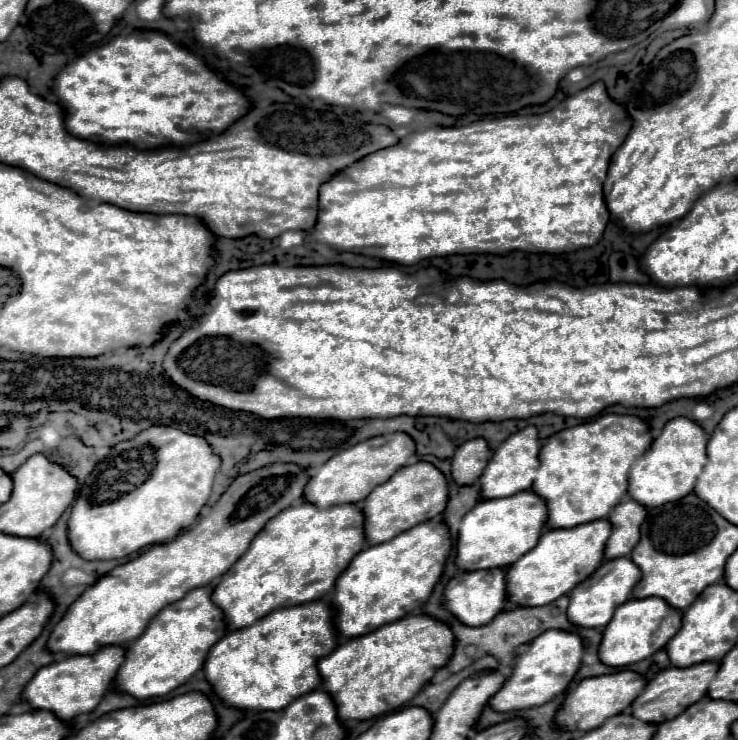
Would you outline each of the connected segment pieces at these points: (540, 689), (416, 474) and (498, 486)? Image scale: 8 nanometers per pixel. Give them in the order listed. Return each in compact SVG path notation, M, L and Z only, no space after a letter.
M565 630L543 632L529 644L529 650L517 658L505 686L491 698L491 706L499 712L509 712L541 706L553 700L571 686L575 674L581 668L583 654L585 654L585 640L577 632L565 632Z
M417 462L405 466L397 470L397 474L393 474L389 482L377 486L363 502L367 540L371 544L387 542L389 538L395 538L397 534L425 520L441 516L447 508L447 502L449 502L449 484L439 468L435 468L431 462Z
M527 426L527 428L511 434L495 450L493 458L489 460L489 466L483 470L483 474L479 478L481 496L483 498L505 498L505 496L513 496L515 492L529 490L533 486L535 472L541 466L539 450L541 450L541 442L539 442L539 434L537 434L537 428L535 426Z

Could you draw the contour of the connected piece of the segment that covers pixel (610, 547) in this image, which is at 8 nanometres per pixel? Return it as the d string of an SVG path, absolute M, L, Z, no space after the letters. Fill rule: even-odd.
M623 500L615 506L615 510L609 514L609 520L613 524L613 532L607 540L605 556L607 558L619 558L629 556L633 546L637 546L641 538L641 524L647 518L647 508L635 500Z

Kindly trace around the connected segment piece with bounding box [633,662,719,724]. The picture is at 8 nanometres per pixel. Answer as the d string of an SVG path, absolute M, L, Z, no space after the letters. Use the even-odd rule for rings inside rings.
M701 662L697 666L687 666L687 668L677 668L671 666L663 672L659 672L659 676L655 676L647 688L635 698L633 702L633 716L651 722L651 724L661 724L667 722L669 718L677 718L677 714L681 714L683 710L687 710L693 702L699 702L709 688L709 682L715 678L719 670L717 662Z

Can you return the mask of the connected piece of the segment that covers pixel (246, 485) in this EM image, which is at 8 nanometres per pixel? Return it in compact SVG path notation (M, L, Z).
M273 462L259 470L237 476L223 492L211 512L197 526L179 534L171 542L155 544L137 558L113 568L107 576L89 586L69 608L67 616L55 626L49 650L67 654L93 654L101 646L127 646L137 640L151 618L167 604L181 600L191 588L213 584L245 554L249 542L265 528L269 518L281 510L303 502L305 486L311 476L299 464Z

